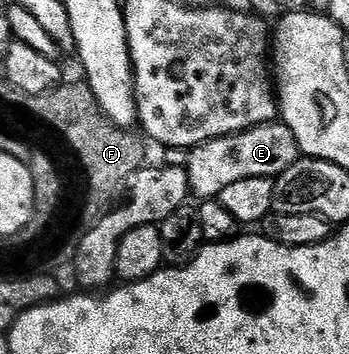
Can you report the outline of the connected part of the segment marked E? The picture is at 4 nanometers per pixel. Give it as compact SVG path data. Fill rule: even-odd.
M282 120L266 122L240 134L230 134L203 142L194 147L186 158L185 169L191 185L191 194L199 200L218 199L219 194L225 192L225 188L229 188L229 184L234 184L237 180L250 180L253 176L274 180L289 168L293 168L293 164L301 161L297 140Z

